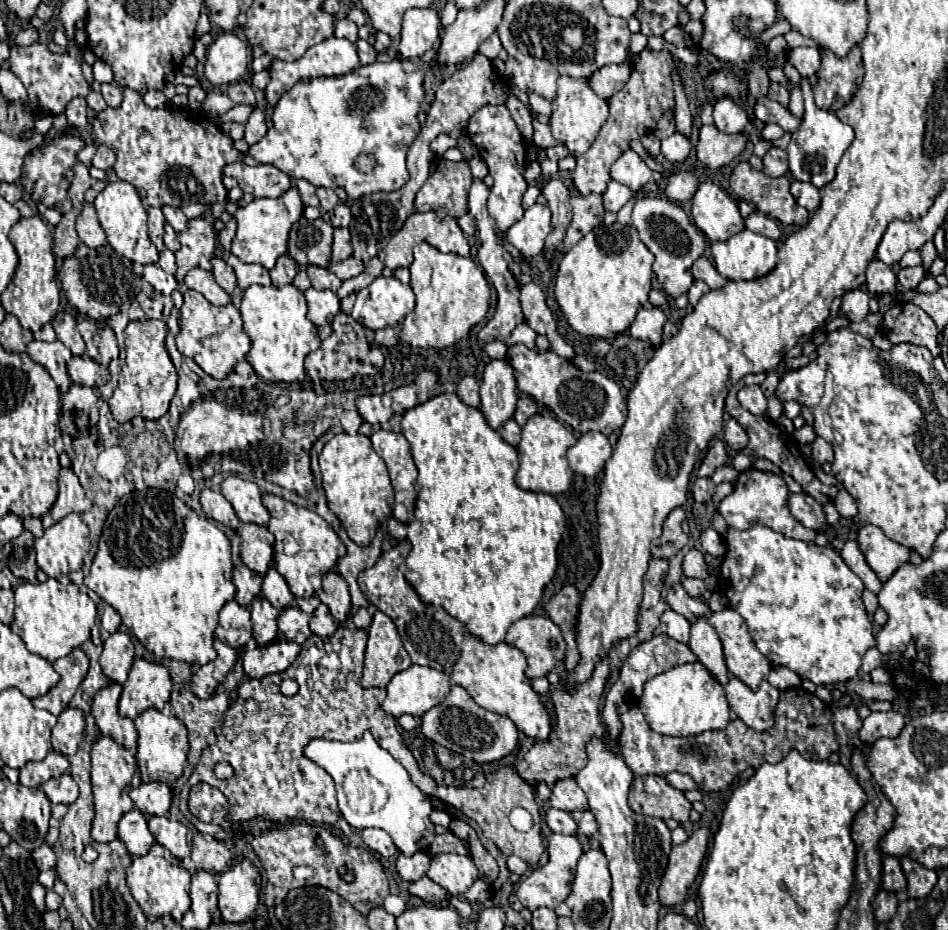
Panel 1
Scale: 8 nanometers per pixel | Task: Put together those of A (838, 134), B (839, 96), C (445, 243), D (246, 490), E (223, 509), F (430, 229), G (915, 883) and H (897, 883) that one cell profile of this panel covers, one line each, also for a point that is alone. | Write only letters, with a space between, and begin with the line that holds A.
A
B
C F
D
E
G
H

